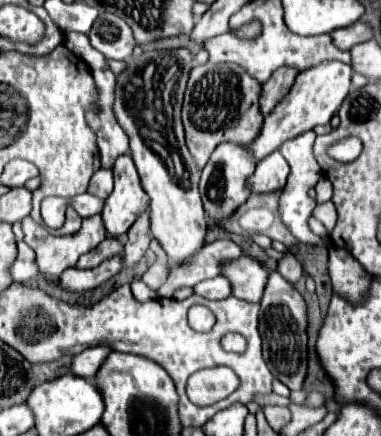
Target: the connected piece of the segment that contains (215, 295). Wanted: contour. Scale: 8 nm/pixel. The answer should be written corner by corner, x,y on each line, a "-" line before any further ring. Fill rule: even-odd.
223,275
197,283
197,285
193,287
193,291
195,291
197,295
205,297
205,299
225,299
225,297
229,297
229,295
233,293
229,279
225,279

